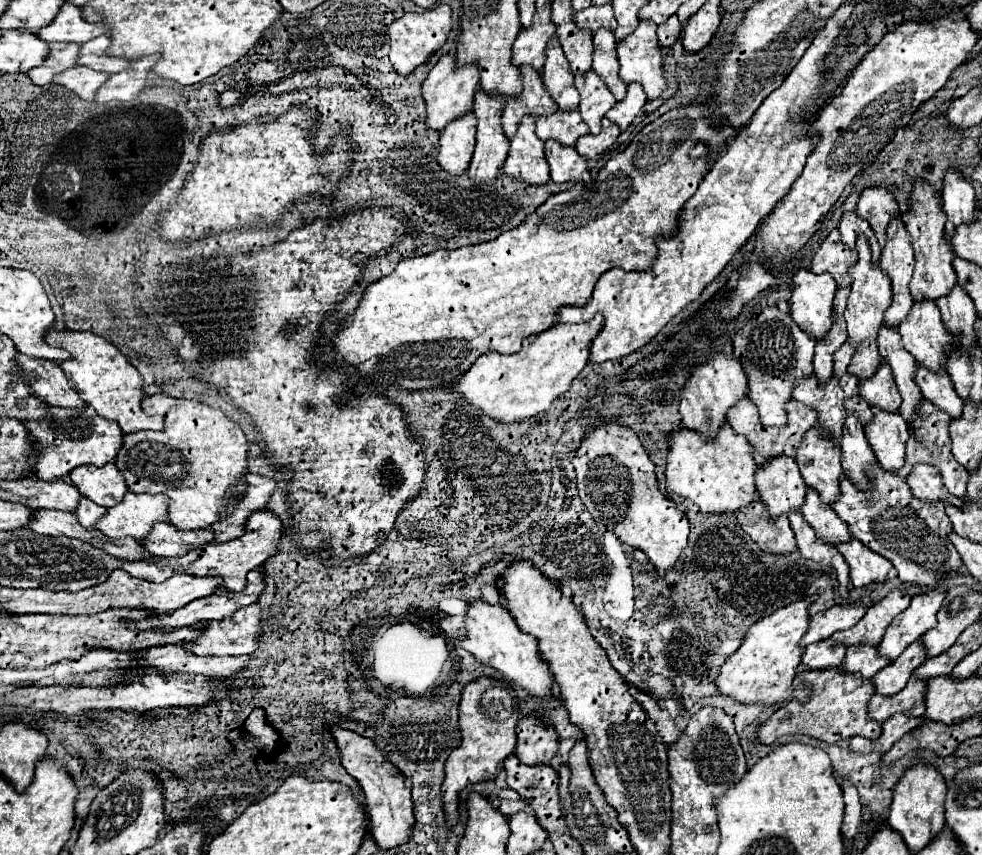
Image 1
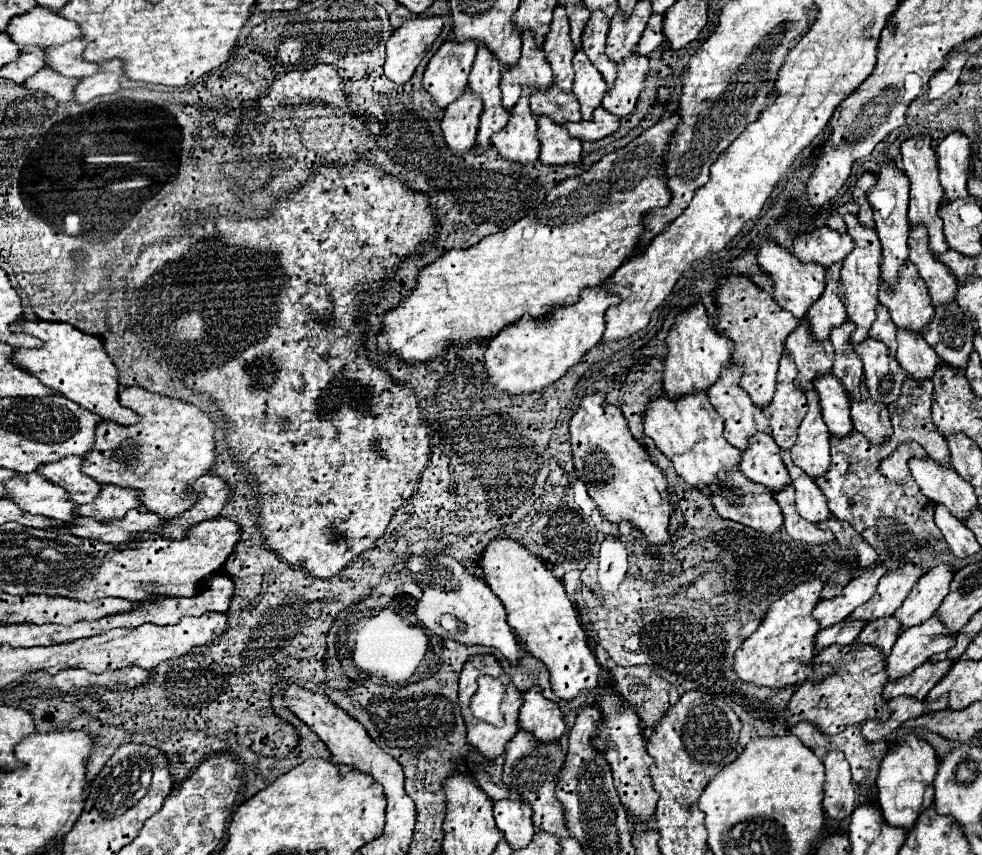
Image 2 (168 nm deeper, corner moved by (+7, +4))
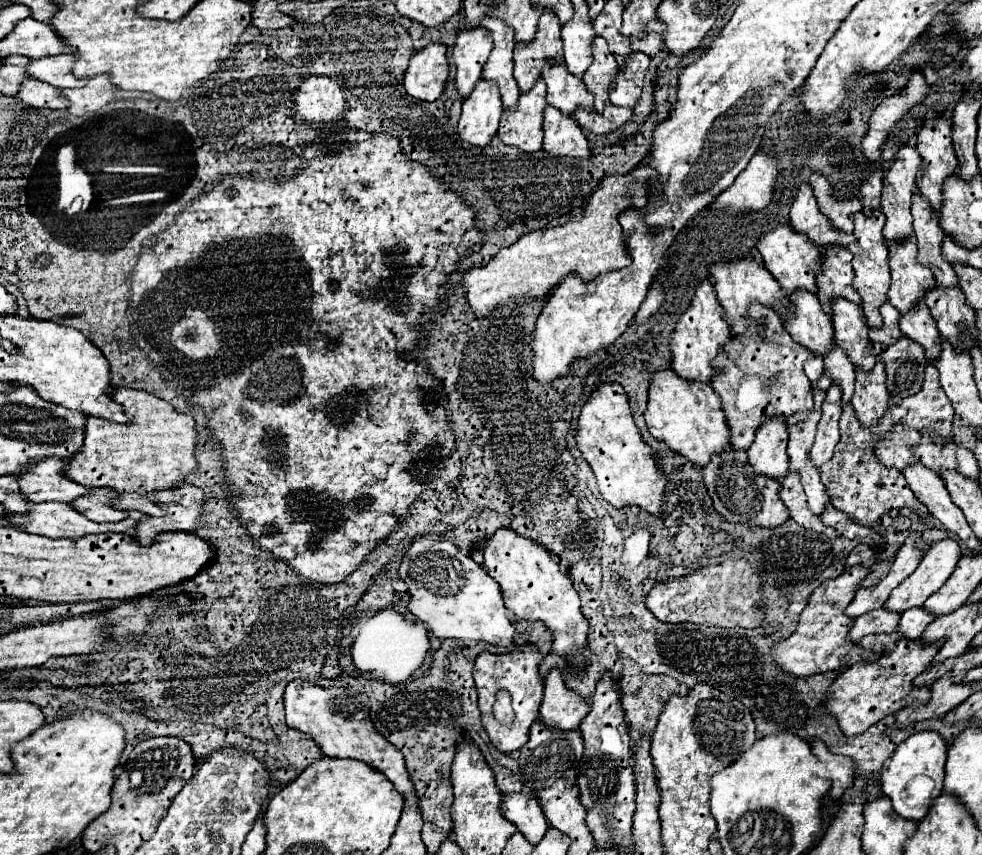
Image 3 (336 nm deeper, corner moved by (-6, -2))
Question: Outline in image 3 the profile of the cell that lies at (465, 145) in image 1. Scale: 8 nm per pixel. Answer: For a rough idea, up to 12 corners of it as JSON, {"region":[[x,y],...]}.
{"region":[[480,80],[462,104],[460,138],[480,148],[496,136],[502,100]]}

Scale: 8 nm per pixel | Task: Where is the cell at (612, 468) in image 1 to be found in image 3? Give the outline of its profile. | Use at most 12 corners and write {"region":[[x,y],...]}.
{"region":[[620,384],[584,402],[576,444],[604,500],[662,512],[666,478]]}

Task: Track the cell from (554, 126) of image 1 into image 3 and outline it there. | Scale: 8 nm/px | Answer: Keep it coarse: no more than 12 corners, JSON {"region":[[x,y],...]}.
{"region":[[550,58],[542,78],[546,102],[564,114],[592,108],[594,98],[564,62]]}

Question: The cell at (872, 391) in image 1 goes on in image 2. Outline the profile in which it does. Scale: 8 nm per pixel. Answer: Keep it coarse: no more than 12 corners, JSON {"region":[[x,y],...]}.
{"region":[[855,344],[873,400],[893,404],[907,378],[887,346]]}

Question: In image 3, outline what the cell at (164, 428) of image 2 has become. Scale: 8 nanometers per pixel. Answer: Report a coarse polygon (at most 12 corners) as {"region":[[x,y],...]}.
{"region":[[118,388],[128,424],[86,418],[64,474],[132,510],[196,468],[194,420]]}

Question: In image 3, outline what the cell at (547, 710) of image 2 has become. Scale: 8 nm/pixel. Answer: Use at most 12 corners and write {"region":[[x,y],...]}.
{"region":[[558,668],[544,680],[540,720],[576,730],[590,702],[564,684]]}

